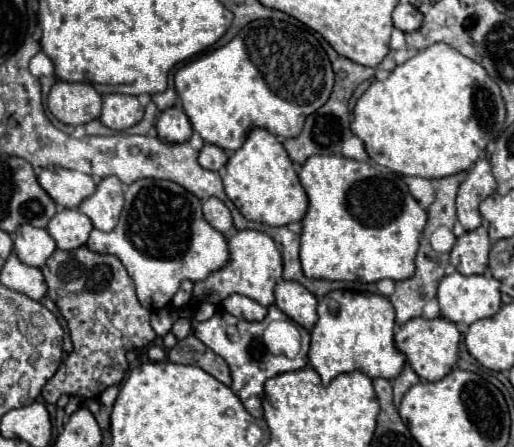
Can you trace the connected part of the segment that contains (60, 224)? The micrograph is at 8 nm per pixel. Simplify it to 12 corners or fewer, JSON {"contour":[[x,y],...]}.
{"contour":[[61,209],[47,231],[59,249],[87,243],[93,223],[79,209]]}

